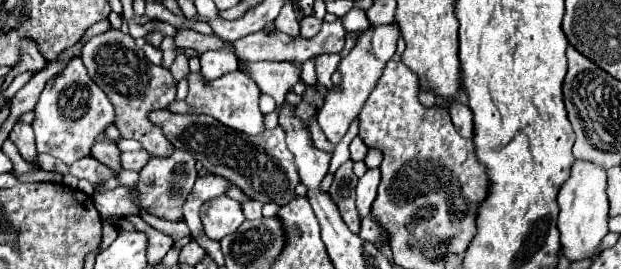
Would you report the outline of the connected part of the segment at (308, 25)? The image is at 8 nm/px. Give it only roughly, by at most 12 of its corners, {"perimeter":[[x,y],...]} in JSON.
{"perimeter":[[307,16],[299,22],[301,36],[311,38],[319,32],[321,20]]}

